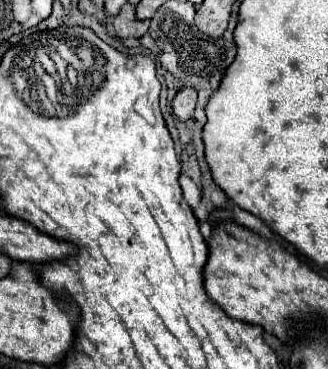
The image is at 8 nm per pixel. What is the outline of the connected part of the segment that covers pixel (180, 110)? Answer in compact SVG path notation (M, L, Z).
M182 88L172 100L172 110L178 116L178 120L182 120L182 122L192 118L194 106L196 106L196 92L194 92L194 88Z

